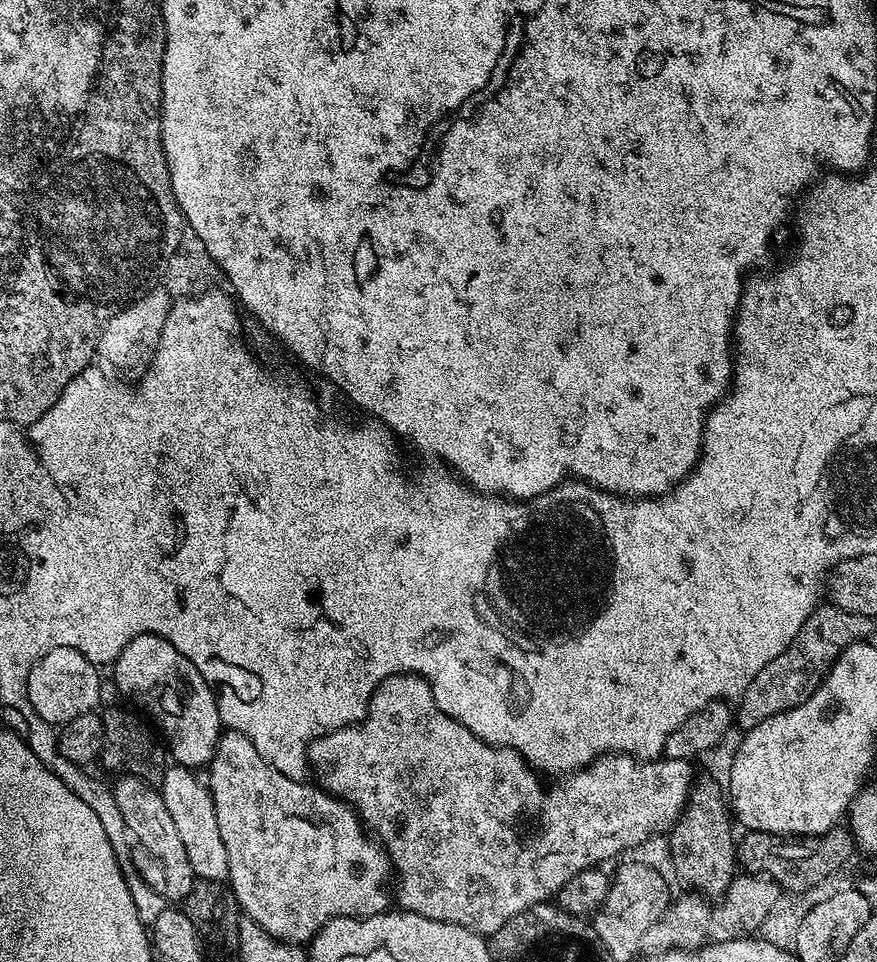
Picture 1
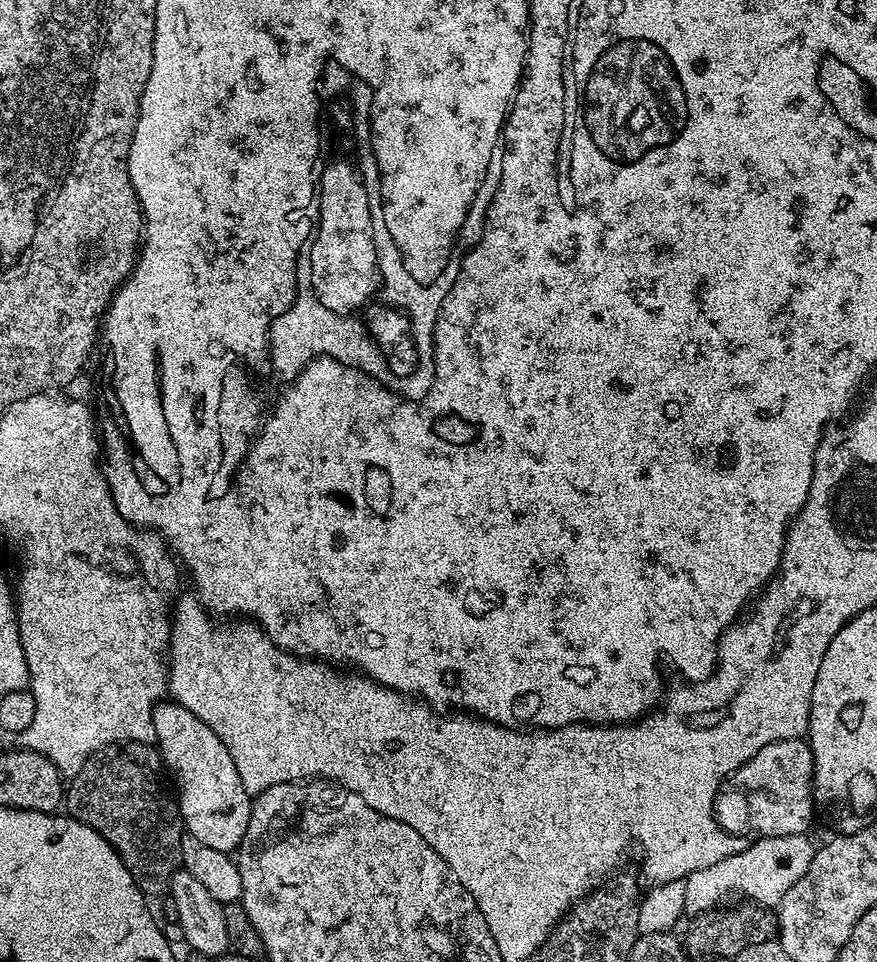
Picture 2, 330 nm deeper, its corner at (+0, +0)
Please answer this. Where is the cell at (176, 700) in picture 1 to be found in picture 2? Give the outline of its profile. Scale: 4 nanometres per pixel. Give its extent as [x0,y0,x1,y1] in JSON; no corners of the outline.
[152,702,253,853]

